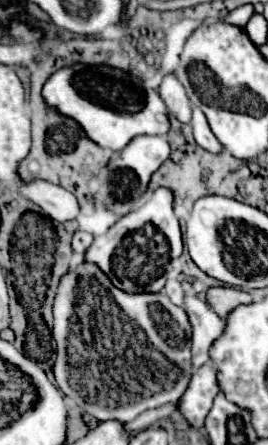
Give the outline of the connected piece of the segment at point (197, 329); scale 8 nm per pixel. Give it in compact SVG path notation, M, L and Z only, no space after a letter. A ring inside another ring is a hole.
M196 295L184 297L184 309L192 325L192 367L208 363L208 349L224 331L224 321L208 307L206 301Z

